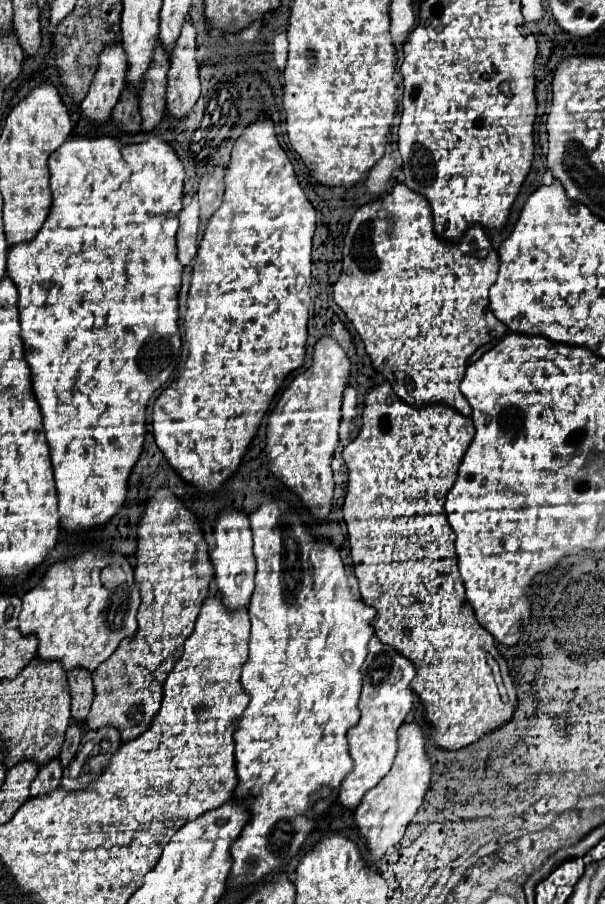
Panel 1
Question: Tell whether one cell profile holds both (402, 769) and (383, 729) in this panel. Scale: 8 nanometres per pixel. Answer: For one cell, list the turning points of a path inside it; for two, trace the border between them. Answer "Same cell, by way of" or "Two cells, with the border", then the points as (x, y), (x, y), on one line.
Two cells, with the border (355, 810), (364, 798), (364, 795), (372, 787), (378, 785), (392, 768), (396, 753), (398, 752), (398, 729), (405, 723)

